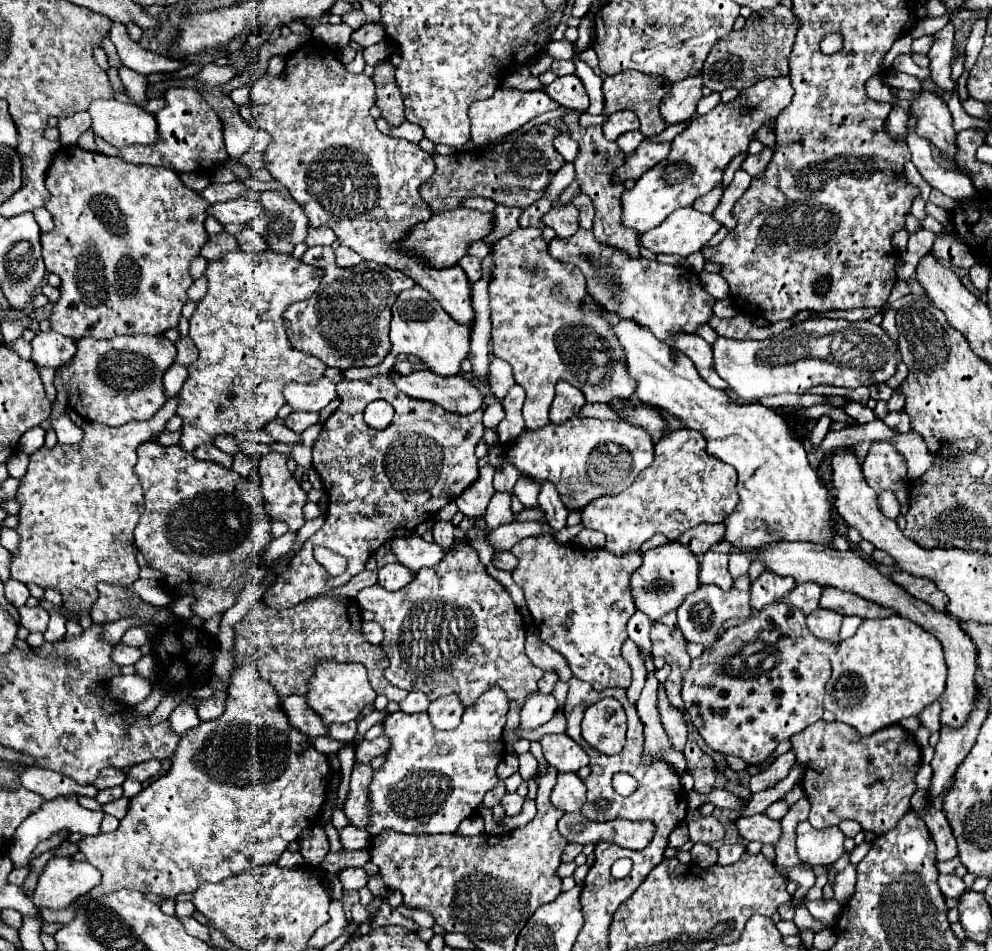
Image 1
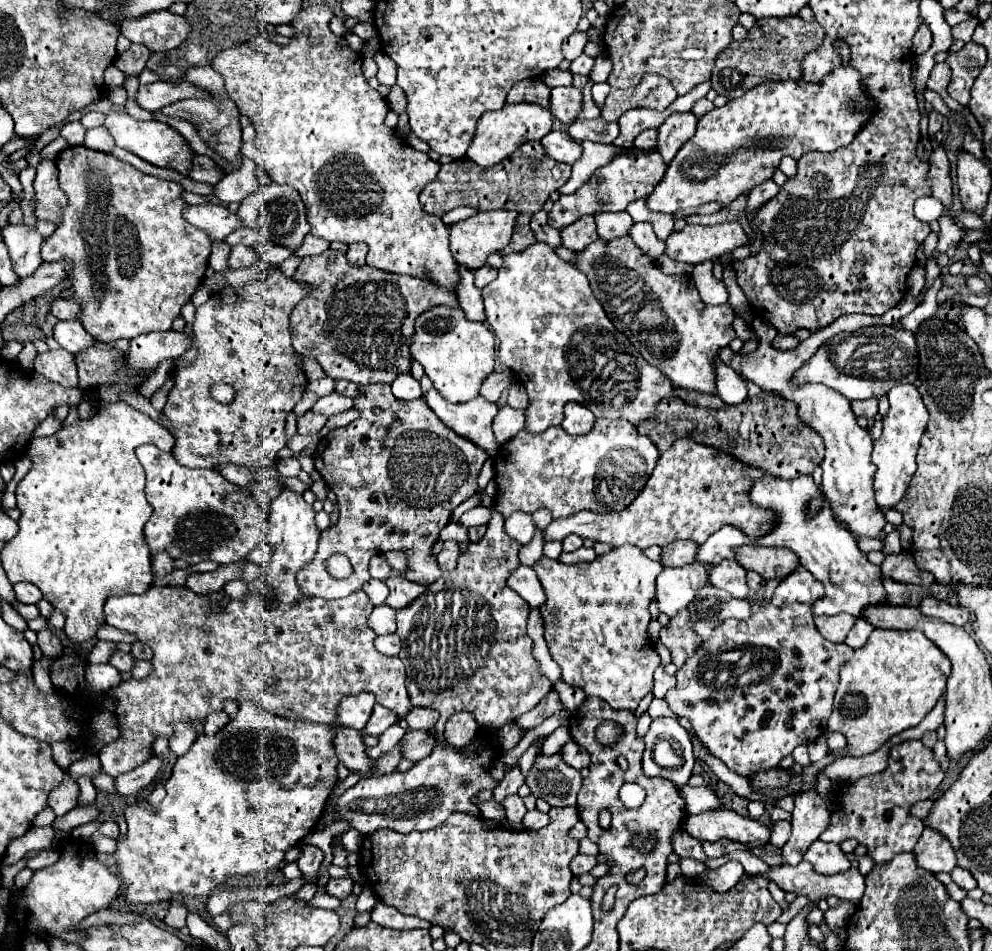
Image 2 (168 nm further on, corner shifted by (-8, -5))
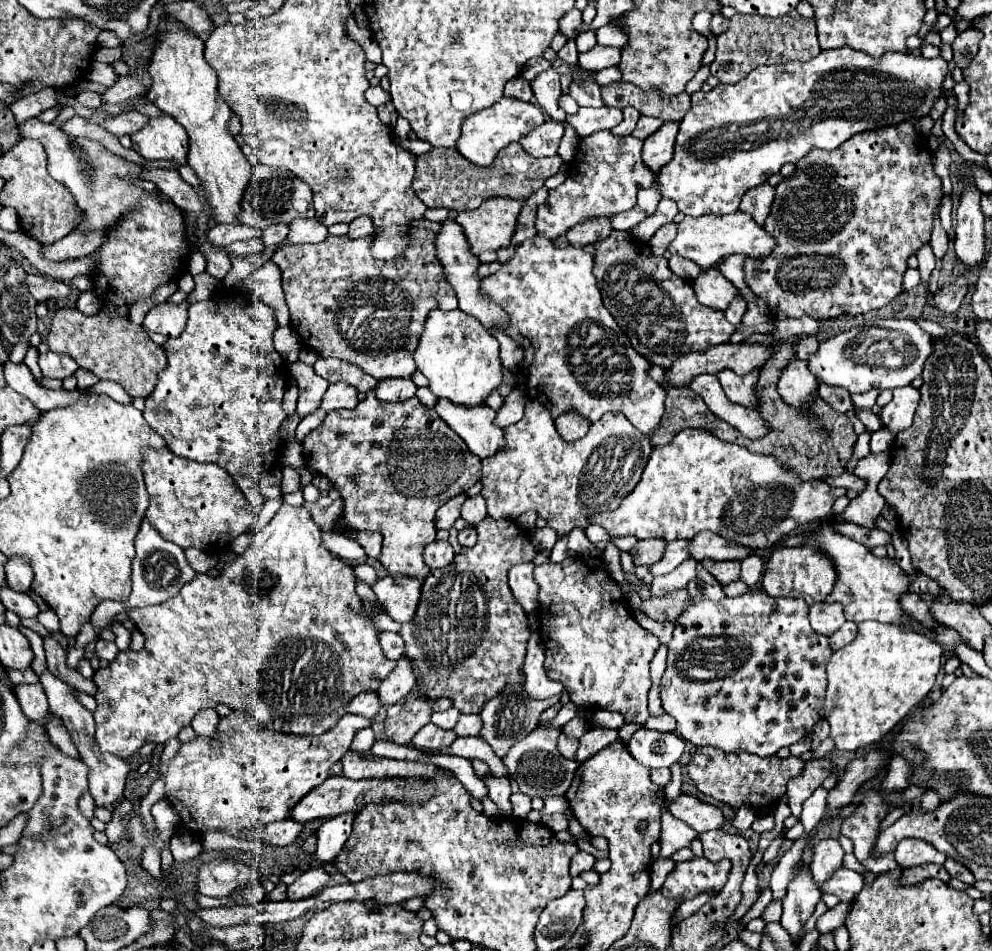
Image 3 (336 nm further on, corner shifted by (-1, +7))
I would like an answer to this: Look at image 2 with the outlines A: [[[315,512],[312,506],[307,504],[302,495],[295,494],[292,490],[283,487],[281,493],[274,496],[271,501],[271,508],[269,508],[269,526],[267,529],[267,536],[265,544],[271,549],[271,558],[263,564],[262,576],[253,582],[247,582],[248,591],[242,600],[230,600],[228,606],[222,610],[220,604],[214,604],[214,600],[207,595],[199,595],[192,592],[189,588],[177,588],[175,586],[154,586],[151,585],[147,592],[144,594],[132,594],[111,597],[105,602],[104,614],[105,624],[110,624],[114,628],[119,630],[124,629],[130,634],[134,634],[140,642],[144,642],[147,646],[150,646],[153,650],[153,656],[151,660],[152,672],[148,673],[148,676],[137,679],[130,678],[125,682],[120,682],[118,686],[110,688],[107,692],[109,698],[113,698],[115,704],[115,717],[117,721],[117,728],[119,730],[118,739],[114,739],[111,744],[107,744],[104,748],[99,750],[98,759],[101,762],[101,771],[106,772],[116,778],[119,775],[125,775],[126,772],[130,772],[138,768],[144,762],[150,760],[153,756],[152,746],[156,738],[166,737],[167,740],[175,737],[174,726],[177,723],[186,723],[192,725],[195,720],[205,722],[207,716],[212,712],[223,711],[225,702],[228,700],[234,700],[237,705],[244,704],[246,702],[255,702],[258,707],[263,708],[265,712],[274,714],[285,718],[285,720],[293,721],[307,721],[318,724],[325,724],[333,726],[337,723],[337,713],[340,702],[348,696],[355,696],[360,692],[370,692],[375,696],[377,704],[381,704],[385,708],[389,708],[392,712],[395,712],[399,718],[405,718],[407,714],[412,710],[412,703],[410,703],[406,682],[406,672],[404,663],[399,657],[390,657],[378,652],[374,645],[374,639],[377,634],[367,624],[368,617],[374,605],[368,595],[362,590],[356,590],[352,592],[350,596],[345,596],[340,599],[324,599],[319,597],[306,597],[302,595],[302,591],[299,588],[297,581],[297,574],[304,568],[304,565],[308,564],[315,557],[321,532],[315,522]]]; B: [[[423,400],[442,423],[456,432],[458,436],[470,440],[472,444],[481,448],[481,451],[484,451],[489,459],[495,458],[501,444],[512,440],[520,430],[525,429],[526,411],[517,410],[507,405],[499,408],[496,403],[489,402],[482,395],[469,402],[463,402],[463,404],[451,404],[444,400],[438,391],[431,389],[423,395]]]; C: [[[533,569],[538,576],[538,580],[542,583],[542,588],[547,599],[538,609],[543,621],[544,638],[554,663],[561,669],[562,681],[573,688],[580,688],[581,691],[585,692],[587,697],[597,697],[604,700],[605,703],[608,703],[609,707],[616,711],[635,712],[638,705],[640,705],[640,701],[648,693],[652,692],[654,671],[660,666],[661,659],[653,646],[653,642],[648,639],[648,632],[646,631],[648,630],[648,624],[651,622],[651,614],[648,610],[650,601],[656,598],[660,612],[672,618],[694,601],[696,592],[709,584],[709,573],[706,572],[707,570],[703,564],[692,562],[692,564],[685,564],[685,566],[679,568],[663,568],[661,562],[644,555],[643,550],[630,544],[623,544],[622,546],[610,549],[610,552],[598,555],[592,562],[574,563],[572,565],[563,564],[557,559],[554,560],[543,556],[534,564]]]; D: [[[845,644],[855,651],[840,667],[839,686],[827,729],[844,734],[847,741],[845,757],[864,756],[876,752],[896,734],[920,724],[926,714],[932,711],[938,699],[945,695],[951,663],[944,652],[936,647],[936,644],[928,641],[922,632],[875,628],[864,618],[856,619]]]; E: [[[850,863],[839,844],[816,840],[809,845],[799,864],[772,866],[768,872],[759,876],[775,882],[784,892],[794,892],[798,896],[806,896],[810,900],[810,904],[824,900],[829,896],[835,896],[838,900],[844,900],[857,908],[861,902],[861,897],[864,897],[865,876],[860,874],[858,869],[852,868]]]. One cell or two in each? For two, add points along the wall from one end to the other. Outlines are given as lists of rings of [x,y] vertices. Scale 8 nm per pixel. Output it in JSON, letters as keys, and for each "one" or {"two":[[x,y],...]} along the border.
{"A":"one","B":{"two":[[499,408],[491,423],[494,437],[499,445]]},"C":{"two":[[663,568],[655,579],[655,597]]},"D":{"two":[[875,629],[869,634],[865,643],[855,650]]},"E":{"two":[[803,860],[805,859],[815,871],[824,875],[837,873],[851,867]]}}

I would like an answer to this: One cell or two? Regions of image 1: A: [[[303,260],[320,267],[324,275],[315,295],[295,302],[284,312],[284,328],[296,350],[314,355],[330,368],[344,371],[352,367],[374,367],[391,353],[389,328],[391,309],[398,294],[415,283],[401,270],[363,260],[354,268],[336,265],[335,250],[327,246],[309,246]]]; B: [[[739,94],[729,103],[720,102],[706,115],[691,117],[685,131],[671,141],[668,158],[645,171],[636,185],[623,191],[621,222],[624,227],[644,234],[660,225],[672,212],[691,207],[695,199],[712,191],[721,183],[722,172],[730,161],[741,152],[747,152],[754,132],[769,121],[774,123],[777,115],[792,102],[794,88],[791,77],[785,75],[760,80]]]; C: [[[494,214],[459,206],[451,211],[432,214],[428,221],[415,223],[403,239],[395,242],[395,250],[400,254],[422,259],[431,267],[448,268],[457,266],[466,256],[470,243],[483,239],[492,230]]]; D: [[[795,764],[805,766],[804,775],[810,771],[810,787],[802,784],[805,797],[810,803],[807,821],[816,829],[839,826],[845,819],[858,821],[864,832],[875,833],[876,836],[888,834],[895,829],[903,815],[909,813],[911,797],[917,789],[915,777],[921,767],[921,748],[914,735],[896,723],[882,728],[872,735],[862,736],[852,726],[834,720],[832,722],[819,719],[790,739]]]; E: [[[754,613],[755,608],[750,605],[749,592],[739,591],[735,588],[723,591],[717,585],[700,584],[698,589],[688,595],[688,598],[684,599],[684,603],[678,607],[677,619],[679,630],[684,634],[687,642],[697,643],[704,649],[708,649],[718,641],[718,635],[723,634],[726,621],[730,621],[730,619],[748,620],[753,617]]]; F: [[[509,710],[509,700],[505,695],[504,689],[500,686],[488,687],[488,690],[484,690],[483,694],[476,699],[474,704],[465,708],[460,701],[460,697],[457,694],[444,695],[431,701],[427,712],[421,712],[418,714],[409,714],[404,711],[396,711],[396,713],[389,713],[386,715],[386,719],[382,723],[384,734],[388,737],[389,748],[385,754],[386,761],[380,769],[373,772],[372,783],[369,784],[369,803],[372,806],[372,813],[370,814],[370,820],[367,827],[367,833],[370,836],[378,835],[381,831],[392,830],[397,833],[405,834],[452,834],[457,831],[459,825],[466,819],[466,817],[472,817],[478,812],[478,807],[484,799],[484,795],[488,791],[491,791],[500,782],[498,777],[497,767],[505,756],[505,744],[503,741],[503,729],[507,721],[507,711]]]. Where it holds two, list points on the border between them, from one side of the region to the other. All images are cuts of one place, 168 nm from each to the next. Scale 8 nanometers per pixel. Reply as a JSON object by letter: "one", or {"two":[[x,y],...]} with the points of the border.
{"A":"one","B":"one","C":"one","D":"one","E":"one","F":{"two":[[465,708],[459,723],[453,729],[447,730],[437,728],[429,719],[427,712]]}}

